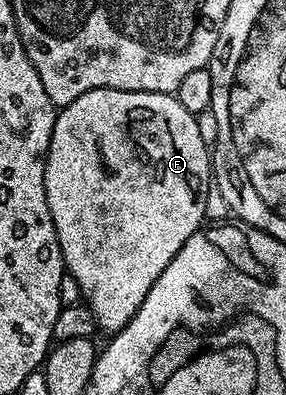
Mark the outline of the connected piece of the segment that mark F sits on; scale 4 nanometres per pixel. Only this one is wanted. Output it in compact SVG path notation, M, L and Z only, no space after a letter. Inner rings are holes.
M93 89L89 93L81 93L81 97L77 97L77 101L73 101L69 106L62 108L55 116L55 124L53 125L53 137L51 144L47 150L47 164L45 165L45 193L49 201L49 213L53 213L53 225L57 229L57 237L61 245L61 253L63 254L63 266L66 274L71 275L77 281L79 286L79 294L85 300L91 312L95 315L95 321L100 332L116 333L126 325L126 323L134 317L137 309L141 309L141 305L145 301L145 297L149 293L149 289L153 289L153 285L157 281L157 277L165 269L165 265L169 265L169 261L173 261L173 257L177 257L177 253L181 249L181 245L185 245L185 241L189 241L189 237L193 237L193 233L197 233L199 228L204 226L205 220L209 215L209 196L213 191L213 155L209 150L209 146L201 139L200 130L196 116L189 113L189 109L185 109L185 105L181 105L181 101L176 99L174 94L166 91L122 91L121 89Z

